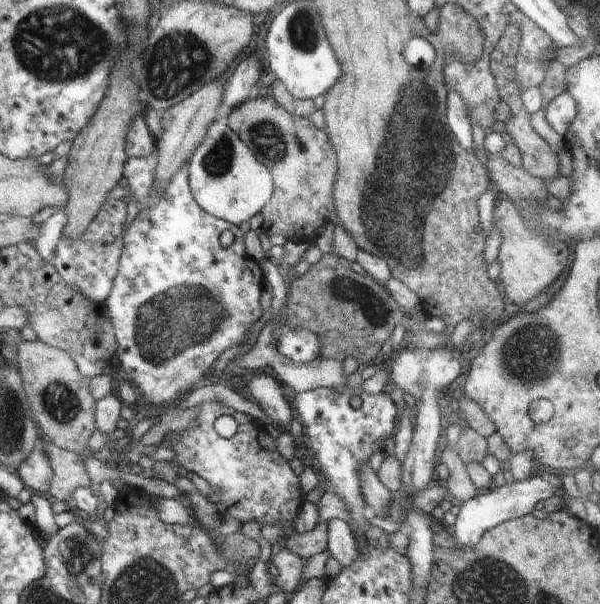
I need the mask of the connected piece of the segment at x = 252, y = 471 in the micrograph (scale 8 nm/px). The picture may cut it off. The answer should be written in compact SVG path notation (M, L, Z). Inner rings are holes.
M207 400L200 404L200 408L197 422L173 433L177 441L170 447L175 452L174 460L185 471L197 473L211 484L215 490L211 502L224 521L238 523L239 531L249 522L255 522L259 528L278 525L283 530L282 539L297 534L295 518L306 500L300 490L299 475L277 450L277 440L249 414L238 412L223 402ZM223 414L233 416L237 421L237 433L231 438L220 436L213 428L217 418Z

